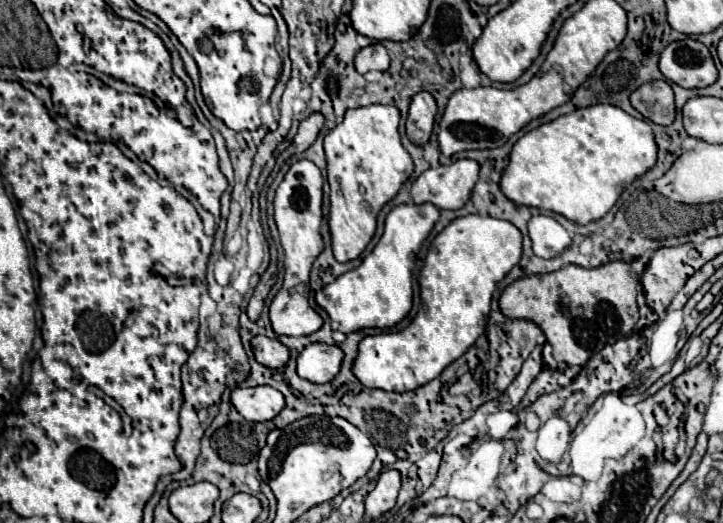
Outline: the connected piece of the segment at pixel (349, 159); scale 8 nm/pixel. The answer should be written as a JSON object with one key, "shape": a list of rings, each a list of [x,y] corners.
{"shape":[[[368,105],[368,107],[358,107],[358,109],[348,109],[344,115],[344,121],[336,125],[336,129],[328,131],[324,137],[324,151],[326,151],[326,161],[328,161],[327,181],[330,185],[330,212],[329,230],[332,240],[332,251],[336,261],[346,263],[356,259],[370,239],[376,233],[376,217],[380,209],[400,191],[402,183],[412,175],[414,163],[408,151],[400,143],[400,111],[392,105]]]}

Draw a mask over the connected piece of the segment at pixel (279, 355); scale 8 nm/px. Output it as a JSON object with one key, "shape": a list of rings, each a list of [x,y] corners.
{"shape":[[[256,335],[252,339],[252,351],[256,361],[270,369],[282,369],[290,359],[288,347],[282,345],[278,339],[270,339],[266,335]]]}

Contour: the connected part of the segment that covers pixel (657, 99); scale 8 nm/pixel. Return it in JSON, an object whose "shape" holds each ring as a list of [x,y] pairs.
{"shape":[[[650,81],[636,89],[630,97],[630,103],[646,119],[658,125],[670,125],[676,117],[674,93],[666,81]]]}

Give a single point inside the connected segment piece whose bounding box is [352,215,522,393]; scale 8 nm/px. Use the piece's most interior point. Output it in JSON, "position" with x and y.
{"position":[465,262]}

